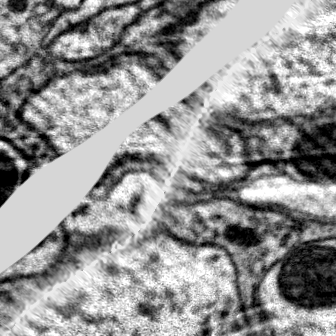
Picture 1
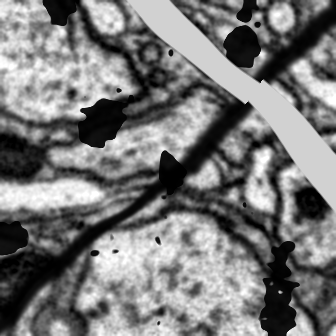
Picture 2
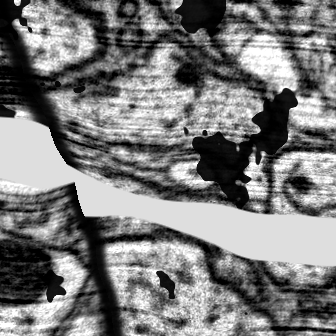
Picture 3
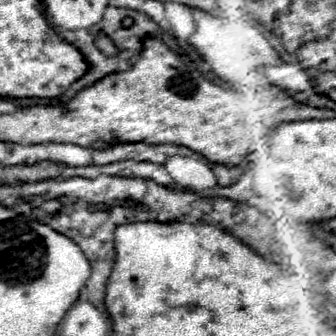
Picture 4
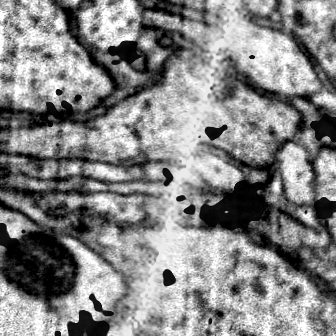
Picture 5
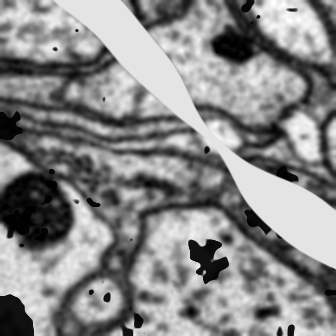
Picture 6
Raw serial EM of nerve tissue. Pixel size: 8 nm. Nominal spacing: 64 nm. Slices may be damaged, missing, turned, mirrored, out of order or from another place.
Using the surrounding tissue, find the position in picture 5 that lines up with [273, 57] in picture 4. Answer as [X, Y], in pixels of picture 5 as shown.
[318, 85]

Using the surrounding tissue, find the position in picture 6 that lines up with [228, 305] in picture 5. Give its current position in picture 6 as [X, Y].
[208, 288]

